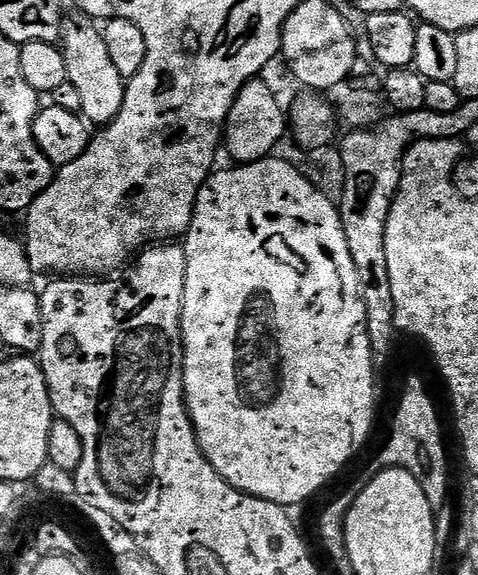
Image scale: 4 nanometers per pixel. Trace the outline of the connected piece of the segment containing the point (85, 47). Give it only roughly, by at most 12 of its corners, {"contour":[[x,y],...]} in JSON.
{"contour":[[91,16],[67,17],[68,83],[89,125],[122,110],[126,81]]}

